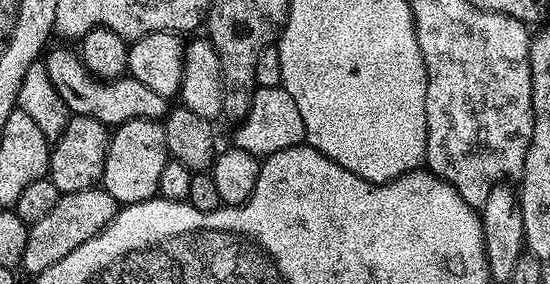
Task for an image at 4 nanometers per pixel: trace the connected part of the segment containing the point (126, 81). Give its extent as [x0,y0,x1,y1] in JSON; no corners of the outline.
[43,47,169,126]

